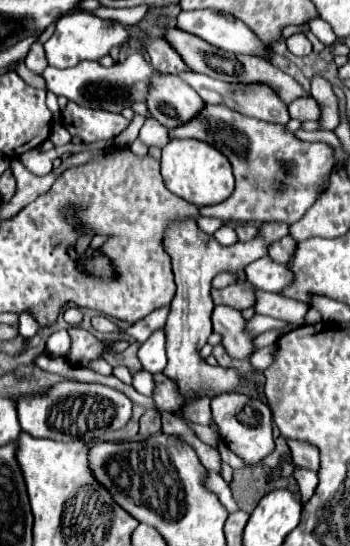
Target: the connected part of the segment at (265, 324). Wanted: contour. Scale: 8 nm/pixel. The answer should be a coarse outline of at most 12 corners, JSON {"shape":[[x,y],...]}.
{"shape":[[253,314],[247,332],[255,338],[267,330],[283,330],[289,322]]}

